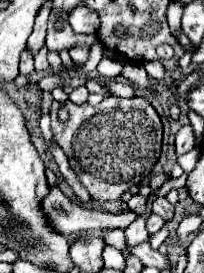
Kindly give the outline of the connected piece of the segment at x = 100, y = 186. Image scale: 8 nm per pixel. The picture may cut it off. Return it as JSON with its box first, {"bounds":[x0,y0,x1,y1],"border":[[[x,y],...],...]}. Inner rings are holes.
{"bounds":[50,96,162,202],"border":[[[108,96],[98,106],[90,106],[90,104],[78,106],[70,100],[66,104],[52,102],[50,114],[52,114],[54,140],[58,142],[58,146],[68,156],[70,168],[76,172],[82,186],[90,192],[90,196],[94,200],[100,200],[100,202],[118,200],[122,196],[122,192],[130,190],[132,186],[140,186],[142,180],[152,174],[152,168],[160,158],[160,152],[162,152],[162,122],[160,122],[160,116],[154,110],[154,106],[142,96],[134,96],[134,98]],[[60,108],[68,110],[68,120],[66,122],[62,122],[58,118]]]}

